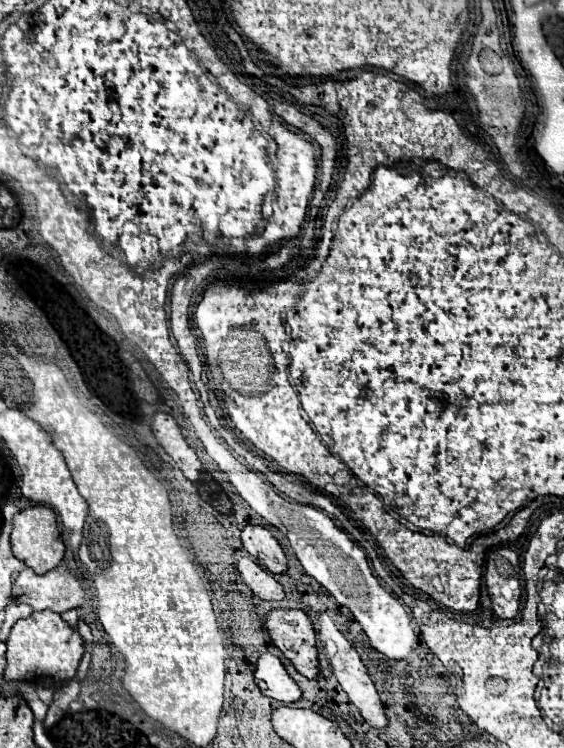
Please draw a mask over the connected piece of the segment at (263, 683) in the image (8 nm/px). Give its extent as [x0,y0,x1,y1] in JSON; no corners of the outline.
[255,653,301,703]

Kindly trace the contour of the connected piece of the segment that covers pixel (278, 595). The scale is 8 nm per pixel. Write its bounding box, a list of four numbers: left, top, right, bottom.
[235,557,283,601]

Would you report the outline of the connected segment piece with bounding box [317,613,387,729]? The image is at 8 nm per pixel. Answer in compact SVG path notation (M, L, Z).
M317 613L319 617L319 639L323 643L323 649L325 649L325 655L329 659L329 665L331 665L331 671L333 675L337 677L339 685L343 687L343 691L349 695L351 703L361 711L361 715L365 717L367 723L371 723L373 727L387 727L387 717L385 717L385 711L383 711L383 703L377 695L377 689L375 685L371 683L369 675L367 675L367 669L365 665L361 663L359 659L359 653L351 647L351 643L339 633L339 629L335 627L335 623L329 619L329 615L325 613Z

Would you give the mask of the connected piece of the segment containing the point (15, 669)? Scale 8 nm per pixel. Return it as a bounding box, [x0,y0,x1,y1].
[5,611,83,687]

